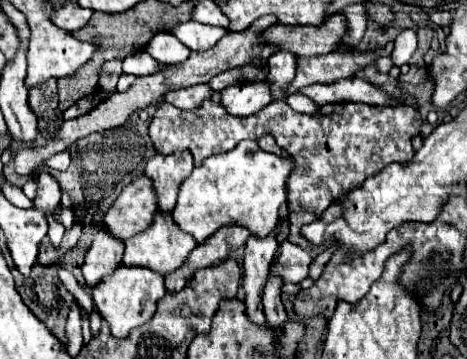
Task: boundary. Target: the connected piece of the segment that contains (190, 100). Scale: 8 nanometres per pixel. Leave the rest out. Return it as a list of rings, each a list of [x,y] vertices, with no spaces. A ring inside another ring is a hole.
[[[198,85],[198,87],[188,87],[188,89],[172,91],[170,95],[164,97],[164,101],[170,103],[170,105],[174,105],[174,107],[178,107],[178,109],[192,111],[192,109],[196,109],[208,97],[210,97],[208,85]]]

